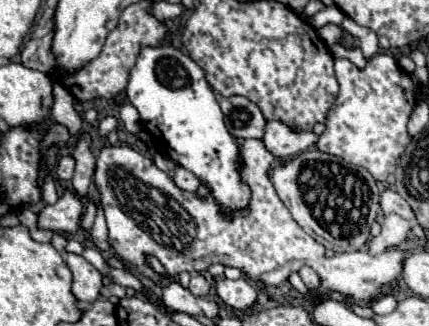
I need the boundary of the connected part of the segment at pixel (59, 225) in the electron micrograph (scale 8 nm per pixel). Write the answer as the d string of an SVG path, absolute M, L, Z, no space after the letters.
M65 190L63 196L55 204L47 204L37 214L37 228L39 230L51 230L51 232L77 232L79 220L81 220L81 200Z

